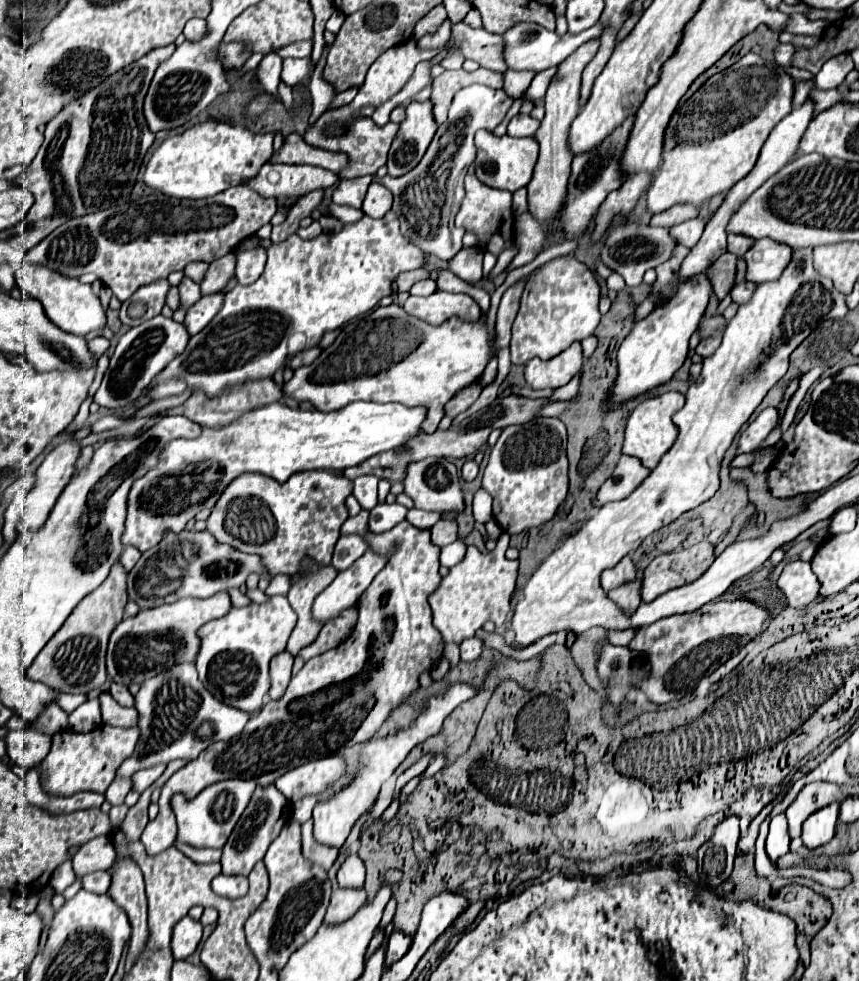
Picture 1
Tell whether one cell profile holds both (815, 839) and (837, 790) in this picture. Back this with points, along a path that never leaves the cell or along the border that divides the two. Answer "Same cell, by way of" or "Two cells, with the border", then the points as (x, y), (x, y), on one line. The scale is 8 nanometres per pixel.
Two cells, with the border (804, 845), (802, 826), (809, 818), (809, 815), (816, 813), (819, 809), (831, 803), (840, 802)

